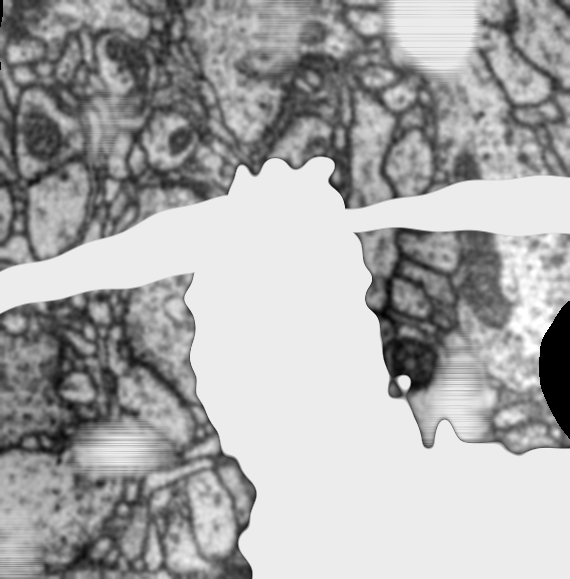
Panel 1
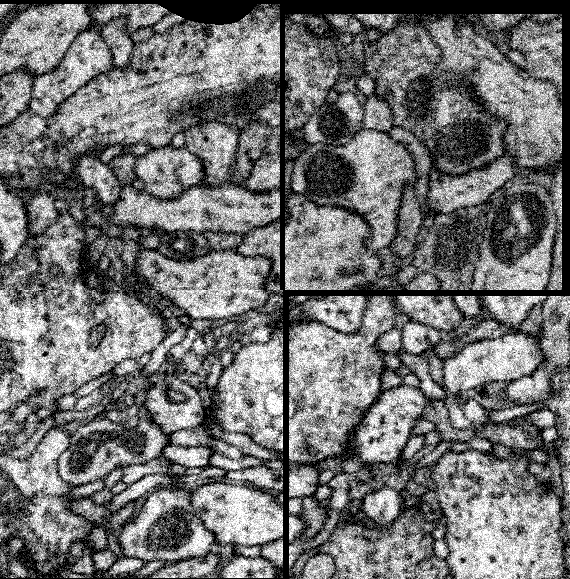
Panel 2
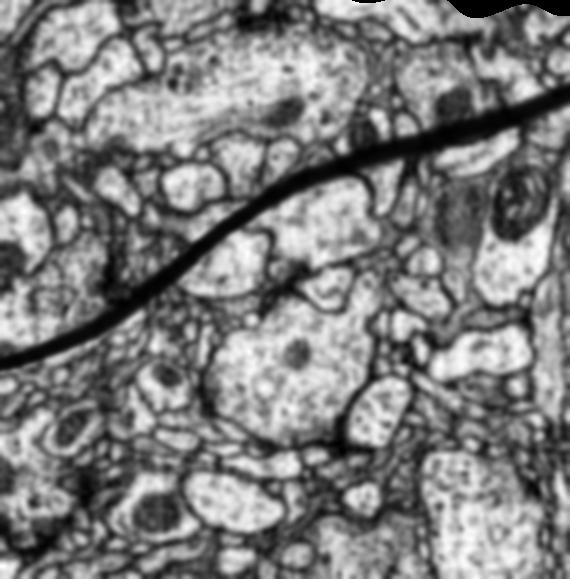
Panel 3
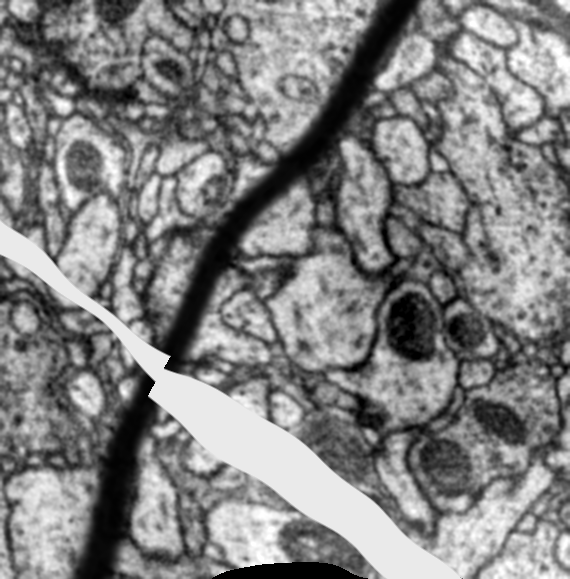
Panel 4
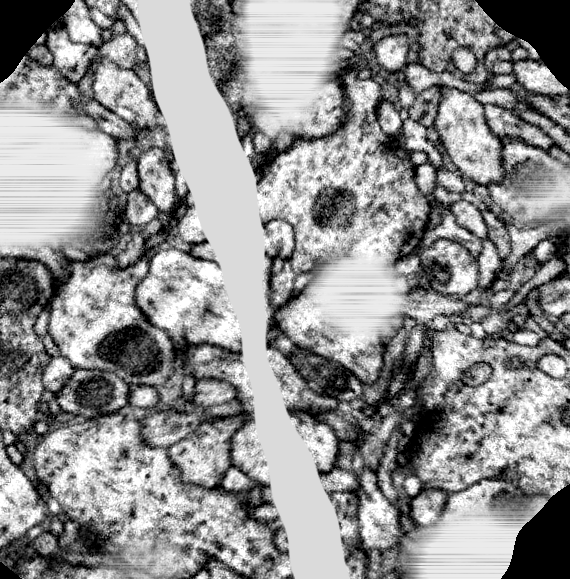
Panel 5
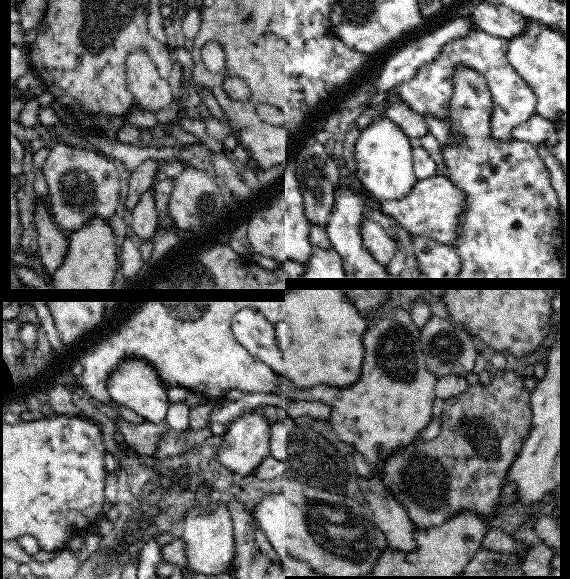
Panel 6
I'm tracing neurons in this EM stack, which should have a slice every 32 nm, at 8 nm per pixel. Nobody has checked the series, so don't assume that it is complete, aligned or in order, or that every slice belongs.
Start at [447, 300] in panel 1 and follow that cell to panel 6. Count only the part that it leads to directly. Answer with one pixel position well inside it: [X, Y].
[439, 261]

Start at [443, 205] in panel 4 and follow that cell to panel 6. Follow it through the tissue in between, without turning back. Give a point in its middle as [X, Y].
[432, 210]

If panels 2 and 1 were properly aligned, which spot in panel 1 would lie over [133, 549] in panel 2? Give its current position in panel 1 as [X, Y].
[28, 104]

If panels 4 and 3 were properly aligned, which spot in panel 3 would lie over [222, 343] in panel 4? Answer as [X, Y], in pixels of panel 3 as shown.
[360, 313]

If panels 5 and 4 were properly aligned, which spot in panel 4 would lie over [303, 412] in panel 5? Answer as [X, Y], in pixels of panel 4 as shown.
[374, 163]

